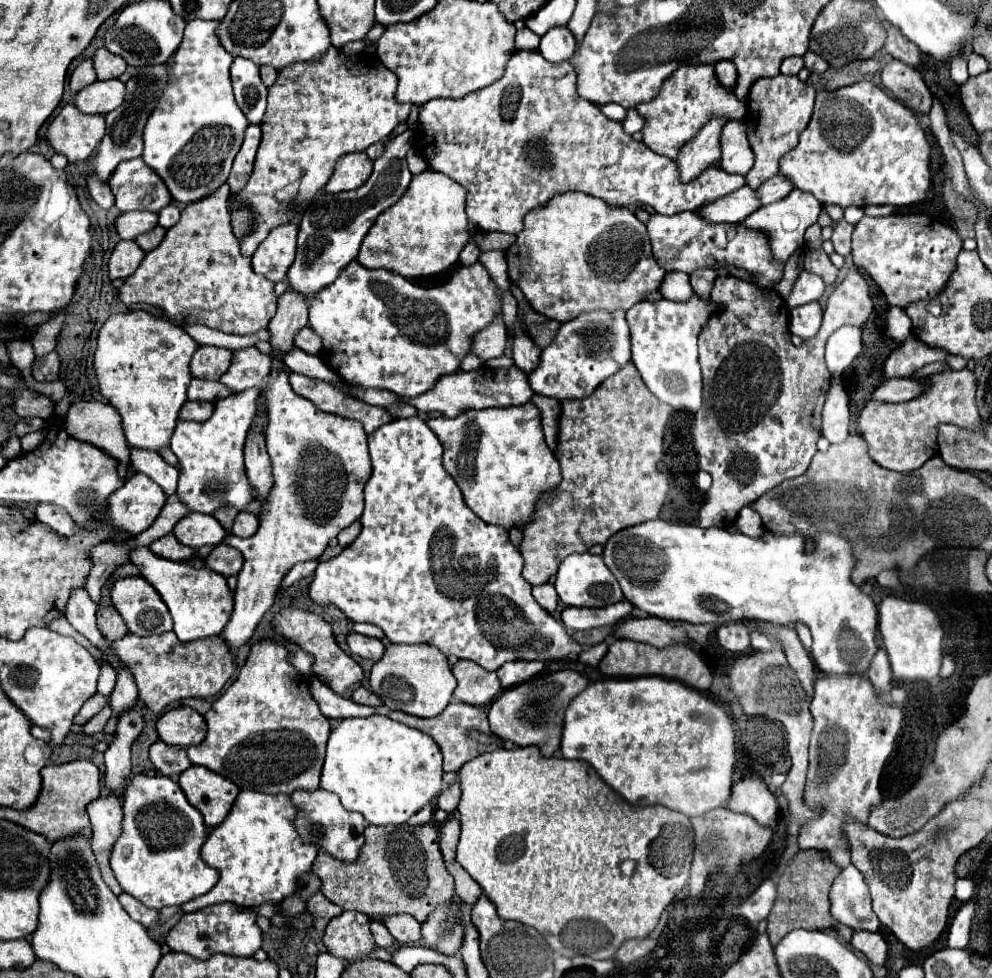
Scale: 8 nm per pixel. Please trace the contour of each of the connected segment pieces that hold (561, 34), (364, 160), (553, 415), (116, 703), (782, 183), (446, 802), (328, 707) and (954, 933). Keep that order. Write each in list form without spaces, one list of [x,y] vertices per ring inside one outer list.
[[[553,27],[541,37],[539,51],[551,63],[567,61],[575,51],[575,37],[567,27]]]
[[[347,153],[337,159],[333,175],[325,187],[327,193],[343,193],[363,185],[373,171],[373,163],[365,153]]]
[[[533,395],[531,403],[535,403],[541,411],[545,439],[547,439],[549,449],[555,453],[557,451],[557,421],[559,421],[559,413],[561,413],[561,401],[545,397],[545,395]]]
[[[127,669],[117,673],[117,687],[109,697],[109,703],[115,713],[123,713],[137,703],[137,685]]]
[[[775,175],[771,179],[767,179],[759,189],[757,189],[757,197],[761,201],[761,205],[769,205],[773,201],[783,199],[789,191],[791,191],[791,183],[787,179],[783,179],[781,175]]]
[[[453,783],[449,785],[439,797],[437,797],[437,807],[447,811],[447,813],[453,813],[459,805],[459,799],[461,799],[461,789],[459,789],[459,783]]]
[[[311,677],[311,695],[319,703],[319,709],[325,717],[341,721],[347,717],[367,717],[371,713],[383,713],[383,707],[371,709],[365,705],[357,705],[351,699],[345,699],[341,695],[335,695],[325,683],[321,683],[317,677]]]
[[[965,903],[959,913],[955,915],[951,927],[949,927],[949,947],[955,949],[965,949],[969,943],[969,931],[971,931],[971,921],[973,921],[973,907],[971,903]]]

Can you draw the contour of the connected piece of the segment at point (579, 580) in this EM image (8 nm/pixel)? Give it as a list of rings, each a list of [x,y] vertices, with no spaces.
[[[575,553],[565,557],[557,571],[555,589],[559,599],[571,607],[607,607],[623,599],[615,575],[609,571],[609,567],[603,563],[599,555],[591,555],[591,553]]]

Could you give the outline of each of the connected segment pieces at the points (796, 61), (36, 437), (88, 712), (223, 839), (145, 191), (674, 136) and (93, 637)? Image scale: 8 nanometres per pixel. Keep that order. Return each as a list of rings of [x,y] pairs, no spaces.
[[[789,57],[781,65],[783,75],[797,75],[803,69],[803,59],[801,57]]]
[[[42,430],[26,434],[22,437],[22,453],[33,451],[33,449],[37,448],[41,444],[43,439],[45,439],[45,436]]]
[[[97,693],[97,695],[93,695],[81,709],[79,709],[79,713],[75,715],[75,719],[73,719],[73,723],[75,725],[85,725],[97,711],[101,711],[103,709],[103,705],[107,703],[107,697],[105,695],[101,695],[101,693]]]
[[[241,791],[227,819],[209,833],[201,851],[203,861],[219,869],[219,883],[209,893],[191,901],[193,909],[185,909],[185,905],[181,909],[189,913],[225,901],[241,907],[259,907],[261,903],[281,903],[293,895],[301,875],[311,869],[317,857],[317,847],[303,843],[293,827],[295,811],[287,795]]]
[[[141,157],[119,163],[117,171],[109,179],[111,193],[115,195],[115,207],[121,213],[127,211],[153,211],[159,213],[171,203],[171,193],[165,183],[143,163]]]
[[[693,65],[693,67],[679,67],[671,79],[667,79],[659,91],[659,95],[649,101],[641,103],[637,111],[645,117],[643,127],[643,143],[669,159],[675,159],[679,149],[707,123],[713,115],[727,117],[727,119],[743,119],[745,105],[731,93],[725,91],[719,81],[715,79],[713,65]]]
[[[75,589],[69,597],[65,617],[95,647],[99,647],[103,651],[109,651],[109,641],[103,639],[103,635],[101,635],[101,631],[95,623],[95,611],[97,611],[97,605],[91,601],[87,591],[85,589]]]

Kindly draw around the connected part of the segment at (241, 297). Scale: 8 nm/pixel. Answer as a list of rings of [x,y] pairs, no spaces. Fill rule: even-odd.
[[[227,183],[219,187],[207,199],[195,201],[181,211],[181,219],[173,225],[163,243],[145,255],[141,267],[125,279],[125,285],[119,289],[121,303],[131,309],[135,303],[147,303],[163,311],[163,319],[175,325],[205,325],[223,333],[255,333],[265,329],[277,311],[277,295],[275,283],[257,275],[251,267],[251,257],[243,257],[239,253],[239,239],[233,235],[231,217],[229,217],[229,187]]]

